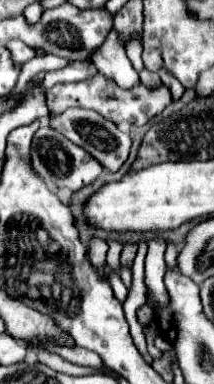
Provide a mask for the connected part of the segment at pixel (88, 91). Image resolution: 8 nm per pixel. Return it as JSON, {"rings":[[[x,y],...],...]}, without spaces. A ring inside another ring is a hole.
{"rings":[[[97,74],[91,80],[85,82],[75,82],[75,84],[57,84],[55,88],[51,88],[51,114],[61,114],[65,112],[65,108],[89,108],[99,112],[105,120],[111,120],[113,124],[119,122],[131,122],[135,126],[143,126],[147,124],[153,116],[157,116],[165,106],[171,104],[171,92],[161,86],[157,90],[149,90],[143,84],[133,88],[133,90],[121,90],[115,82],[105,80],[101,74]]]}

